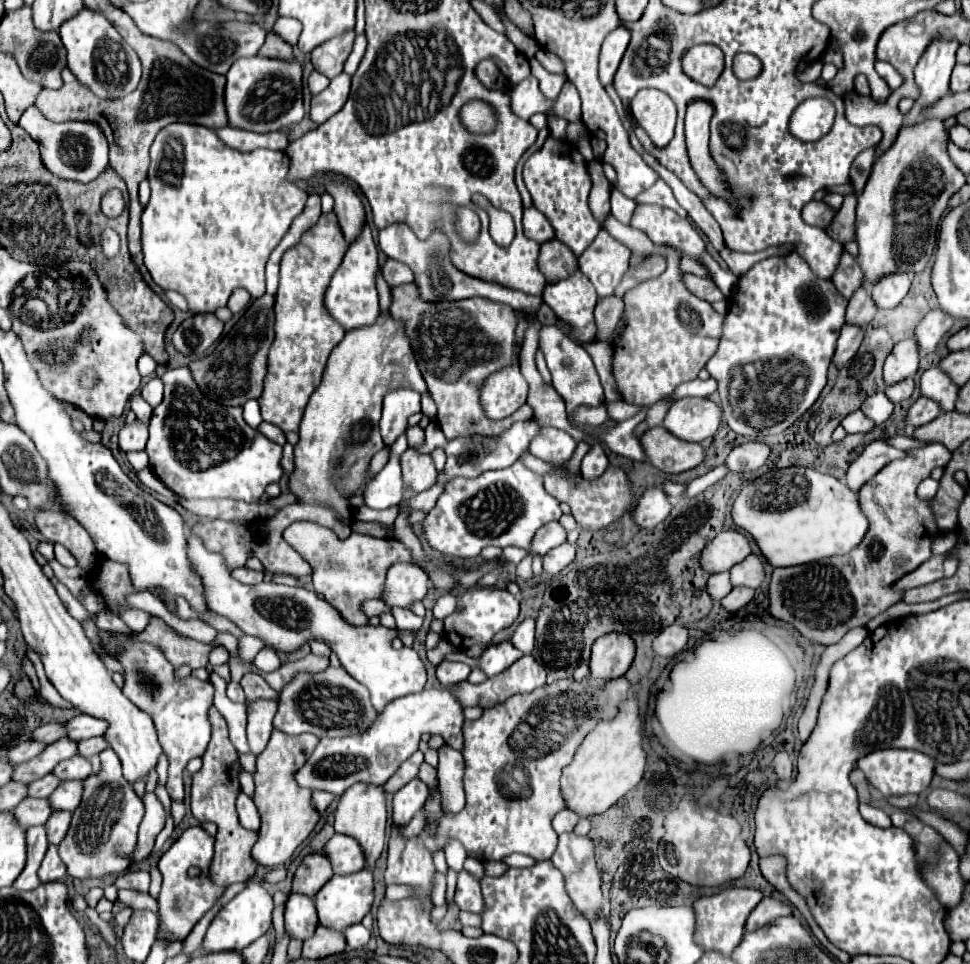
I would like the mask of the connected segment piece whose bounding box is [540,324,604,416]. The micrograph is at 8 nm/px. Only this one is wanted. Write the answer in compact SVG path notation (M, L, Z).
M542 324L542 328L540 328L540 350L546 358L546 364L548 364L550 372L552 372L554 390L566 402L568 416L572 416L574 410L582 404L590 406L590 408L596 408L598 404L604 404L604 398L602 398L604 392L602 392L594 362L582 346L576 346L576 342L570 342L566 336L562 336L562 332L556 326Z

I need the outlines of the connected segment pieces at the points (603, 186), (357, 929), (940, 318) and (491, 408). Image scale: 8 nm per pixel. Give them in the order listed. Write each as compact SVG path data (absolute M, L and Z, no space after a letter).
M594 160L590 164L590 176L592 176L592 192L590 192L590 210L594 212L594 216L600 220L600 224L604 222L606 214L610 212L610 182L606 180L604 172L602 172L602 164L598 160Z
M354 924L350 928L346 928L346 940L350 948L362 948L368 940L370 940L370 930L364 928L362 924Z
M942 310L928 312L926 318L916 328L916 342L922 354L934 354L938 344L942 342L944 334L952 328L950 316L946 316Z
M518 358L512 364L490 374L480 388L480 404L490 420L508 418L518 406L526 402L528 382L520 372Z

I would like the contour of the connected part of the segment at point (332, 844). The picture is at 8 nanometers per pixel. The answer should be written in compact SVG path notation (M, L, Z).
M334 834L332 840L328 840L328 844L324 846L324 850L330 856L334 874L346 876L346 874L354 874L366 866L364 850L352 836Z

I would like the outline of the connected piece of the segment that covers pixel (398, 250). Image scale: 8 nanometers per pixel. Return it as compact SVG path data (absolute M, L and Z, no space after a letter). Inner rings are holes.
M394 222L390 226L386 226L384 230L380 230L378 236L378 244L380 250L390 256L392 260L400 260L402 264L406 264L414 276L416 276L416 284L420 286L420 294L424 300L430 302L438 302L438 300L464 300L464 298L474 298L474 296L482 296L500 304L508 304L512 310L516 312L532 312L536 314L542 306L540 298L528 296L524 292L518 290L510 290L506 286L500 286L496 282L488 282L488 280L480 280L480 278L470 278L464 272L458 272L448 258L448 240L444 234L436 232L434 236L430 236L430 240L418 240L416 234L402 222Z

